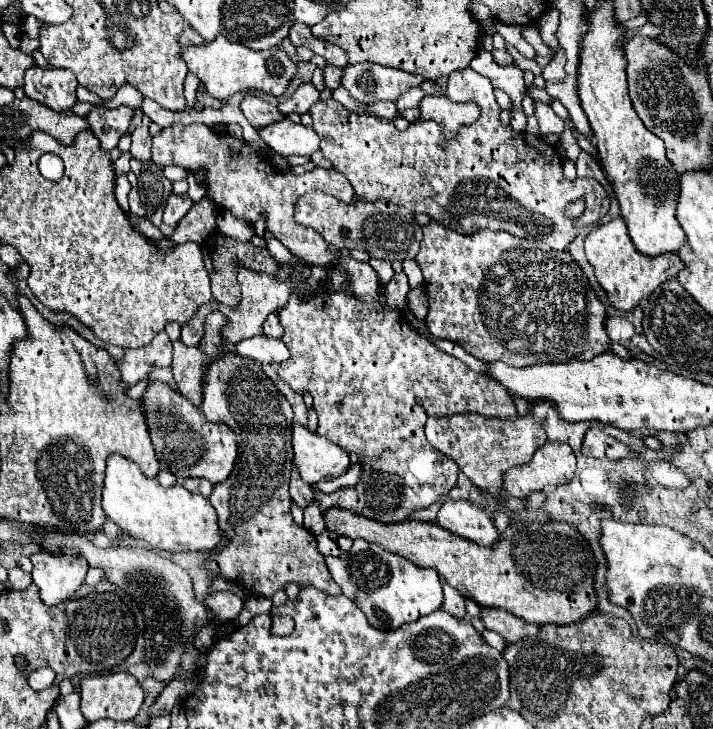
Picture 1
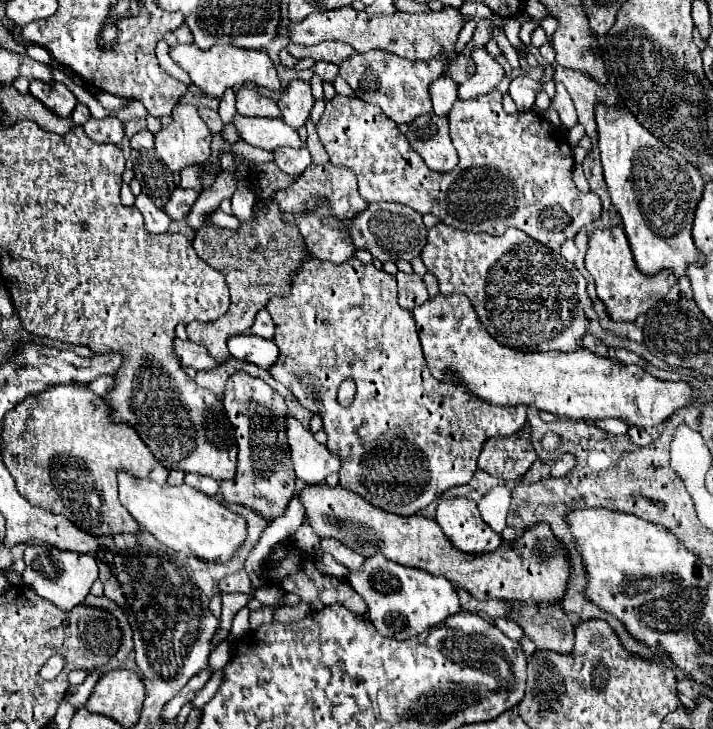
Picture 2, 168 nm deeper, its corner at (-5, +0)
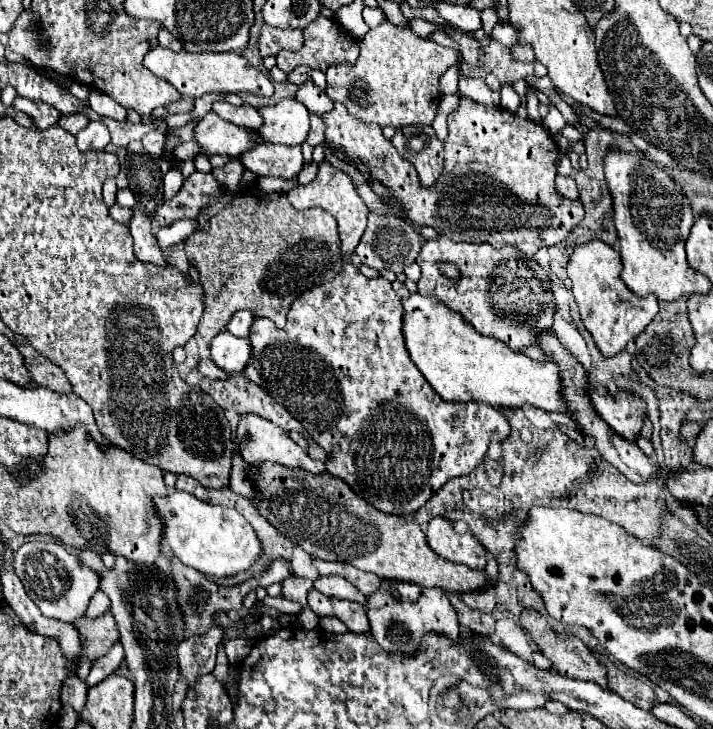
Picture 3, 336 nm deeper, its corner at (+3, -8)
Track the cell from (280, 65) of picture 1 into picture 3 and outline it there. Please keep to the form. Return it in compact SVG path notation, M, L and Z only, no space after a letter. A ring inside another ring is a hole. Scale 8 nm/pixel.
M152 48L146 58L144 58L144 66L148 70L152 70L156 76L168 80L184 98L200 98L208 92L220 92L220 94L228 94L228 92L252 92L258 96L272 96L274 94L274 86L272 80L268 78L268 74L260 72L258 68L254 68L242 54L238 52L172 52L168 48Z

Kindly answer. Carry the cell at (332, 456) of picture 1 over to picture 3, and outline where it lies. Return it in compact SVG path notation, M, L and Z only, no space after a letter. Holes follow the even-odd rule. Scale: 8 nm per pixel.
M244 414L240 416L240 422L238 422L238 428L236 428L236 438L242 442L242 458L252 462L252 464L258 464L258 462L276 462L276 464L282 464L282 466L288 466L288 468L300 468L300 470L306 470L310 474L324 474L324 462L320 460L312 460L306 450L302 450L280 426L276 426L274 422L266 420L266 418L260 418L258 414Z

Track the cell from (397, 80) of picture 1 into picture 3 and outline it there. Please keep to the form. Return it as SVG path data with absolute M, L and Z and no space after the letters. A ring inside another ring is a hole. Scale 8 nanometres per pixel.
M384 20L360 40L360 56L354 64L334 64L326 70L326 94L330 100L342 102L354 118L376 122L382 128L432 124L440 100L438 80L456 60L458 52L452 48L422 40L412 30Z

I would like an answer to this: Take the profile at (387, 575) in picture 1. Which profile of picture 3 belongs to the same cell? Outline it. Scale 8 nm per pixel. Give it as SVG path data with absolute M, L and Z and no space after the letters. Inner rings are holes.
M382 580L380 588L366 598L366 614L374 640L388 652L410 652L410 646L416 646L416 642L432 630L446 636L458 636L456 610L442 588L424 590L408 582Z

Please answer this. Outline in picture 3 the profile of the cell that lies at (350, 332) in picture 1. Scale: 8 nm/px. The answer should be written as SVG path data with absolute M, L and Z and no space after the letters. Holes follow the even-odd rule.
M346 262L340 274L334 276L334 280L306 290L292 302L286 328L278 330L268 318L254 318L252 334L250 334L250 342L254 344L254 356L250 358L250 364L246 366L246 372L244 372L246 378L250 378L254 384L270 392L270 396L306 428L312 440L328 452L326 472L330 476L338 476L340 480L344 480L354 492L358 492L358 496L362 496L376 510L386 514L396 514L396 516L408 516L420 510L448 480L466 476L478 464L482 464L482 458L488 452L490 442L502 442L510 436L510 424L504 418L500 408L494 408L488 404L446 404L444 400L438 400L438 396L434 396L434 390L430 388L430 384L426 384L426 380L422 380L422 374L418 372L418 368L414 368L414 362L408 356L408 350L404 344L404 332L402 332L402 326L404 326L402 314L404 312L402 312L400 296L392 290L392 284L388 280L380 276L366 278L352 262Z

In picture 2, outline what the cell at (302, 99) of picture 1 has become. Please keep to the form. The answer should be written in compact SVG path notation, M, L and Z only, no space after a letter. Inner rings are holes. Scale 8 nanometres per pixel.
M292 80L276 104L282 110L282 120L290 128L302 128L314 106L310 84L302 80Z

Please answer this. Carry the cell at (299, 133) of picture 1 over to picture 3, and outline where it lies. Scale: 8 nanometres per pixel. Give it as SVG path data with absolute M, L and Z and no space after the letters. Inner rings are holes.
M210 112L200 120L194 136L200 142L204 154L226 154L230 158L244 156L256 142L262 140L256 130L240 128L220 118L216 112Z

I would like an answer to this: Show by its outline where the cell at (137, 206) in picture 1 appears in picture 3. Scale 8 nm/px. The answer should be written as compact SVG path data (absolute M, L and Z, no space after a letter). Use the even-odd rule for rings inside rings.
M132 210L132 218L130 218L130 232L134 238L134 252L138 256L138 260L142 262L152 262L158 266L164 266L166 260L162 256L162 250L156 244L156 236L152 230L152 220L140 210Z

